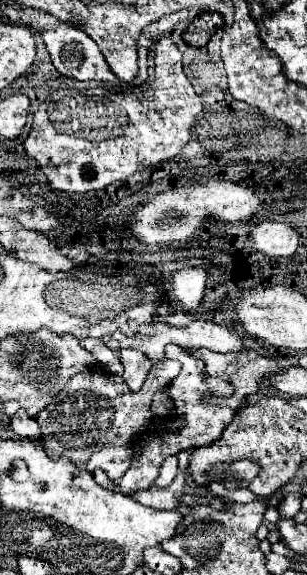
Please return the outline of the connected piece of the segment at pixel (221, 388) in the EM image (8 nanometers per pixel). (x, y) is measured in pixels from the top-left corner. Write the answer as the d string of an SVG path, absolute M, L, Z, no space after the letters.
M169 344L165 348L165 354L183 364L179 376L175 380L171 380L171 384L167 386L167 394L173 400L173 412L181 418L183 426L177 430L165 428L165 431L161 432L159 436L148 436L144 442L142 439L137 442L137 444L143 445L135 444L136 450L133 460L131 460L131 468L121 476L121 482L119 482L121 492L129 494L129 496L153 486L153 482L159 476L159 468L167 456L177 456L179 452L183 452L187 448L199 448L199 446L207 446L207 444L213 444L215 440L219 440L219 436L223 434L223 430L231 424L231 420L235 416L235 410L221 402L223 398L233 396L233 386L229 382L211 378L205 372L205 364L201 360L193 358L191 352L183 350L181 346Z

